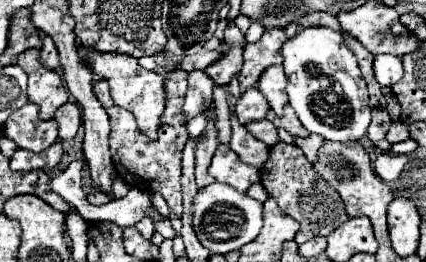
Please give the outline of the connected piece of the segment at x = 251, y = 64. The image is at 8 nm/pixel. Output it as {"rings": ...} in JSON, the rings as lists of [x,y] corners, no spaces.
{"rings":[[[273,27],[271,31],[265,31],[257,43],[247,43],[247,47],[243,51],[243,69],[239,73],[239,83],[241,83],[243,91],[251,85],[255,85],[259,75],[267,67],[281,65],[283,57],[281,57],[279,49],[285,39],[287,39],[285,33],[281,29]]]}

